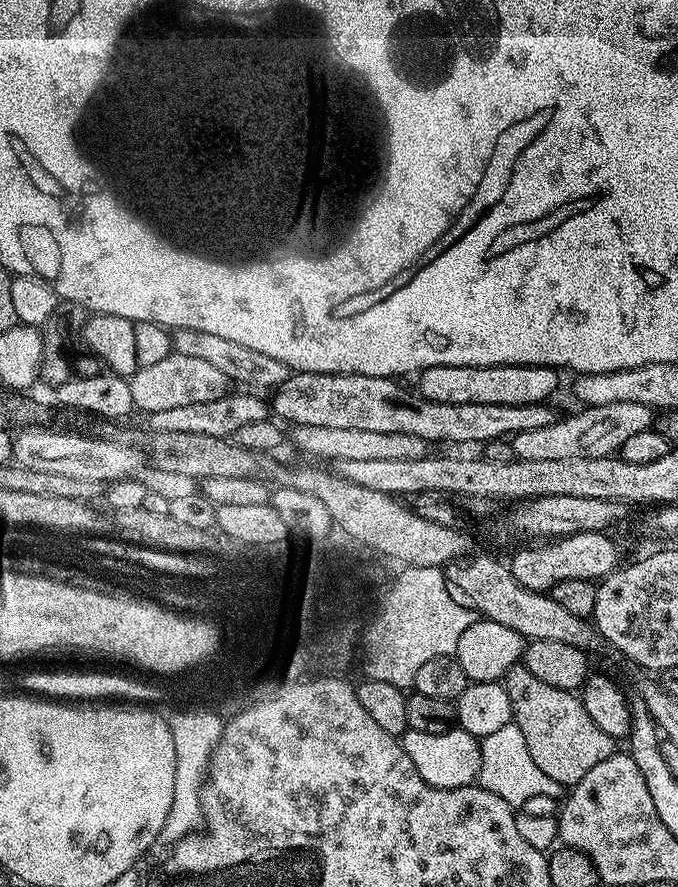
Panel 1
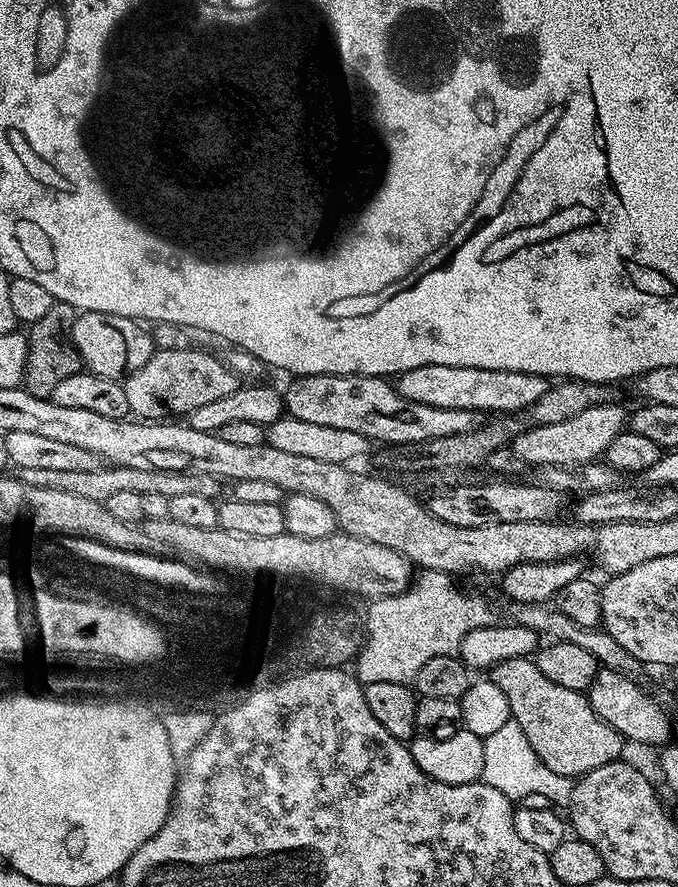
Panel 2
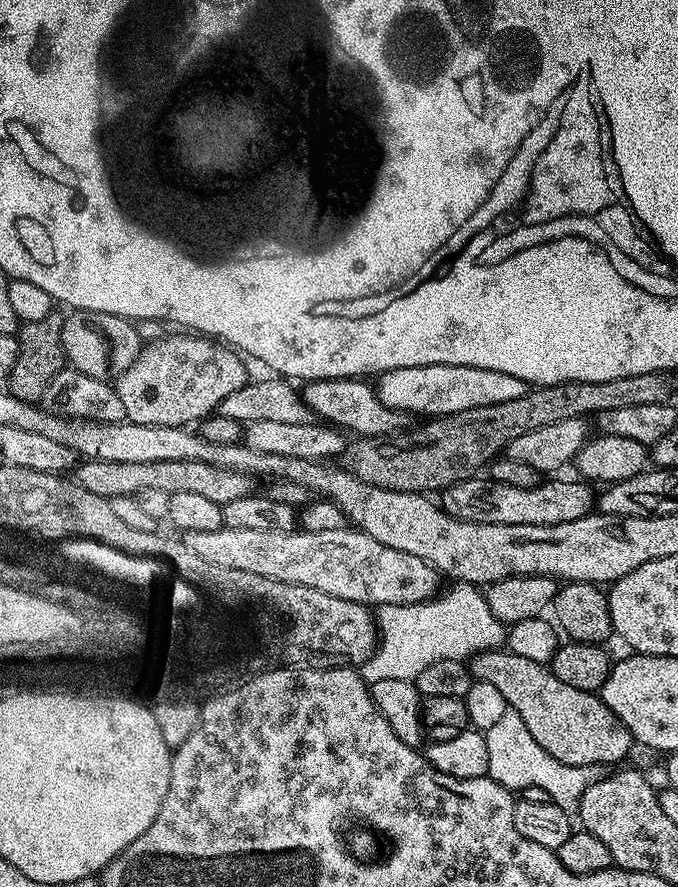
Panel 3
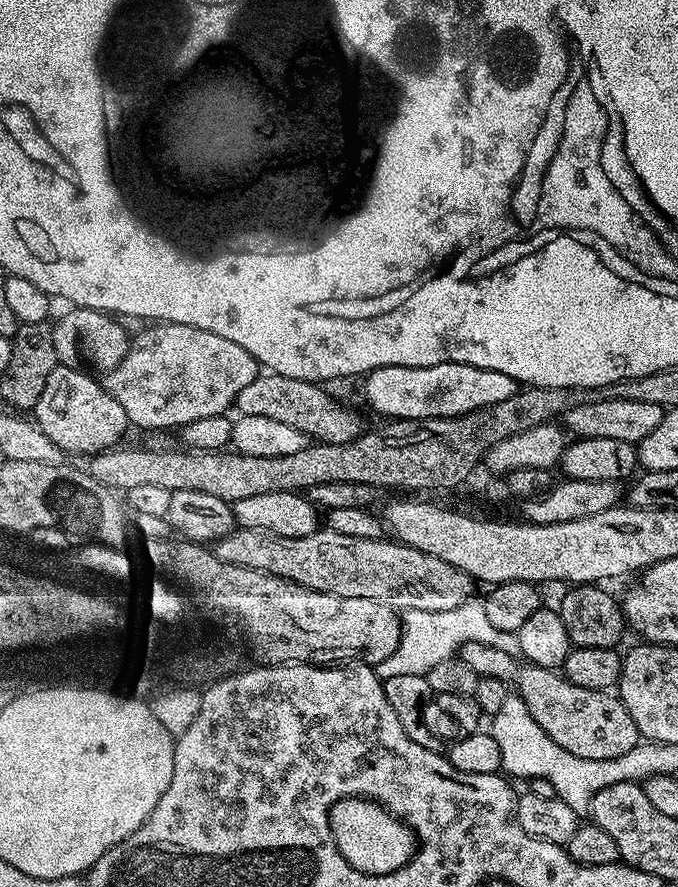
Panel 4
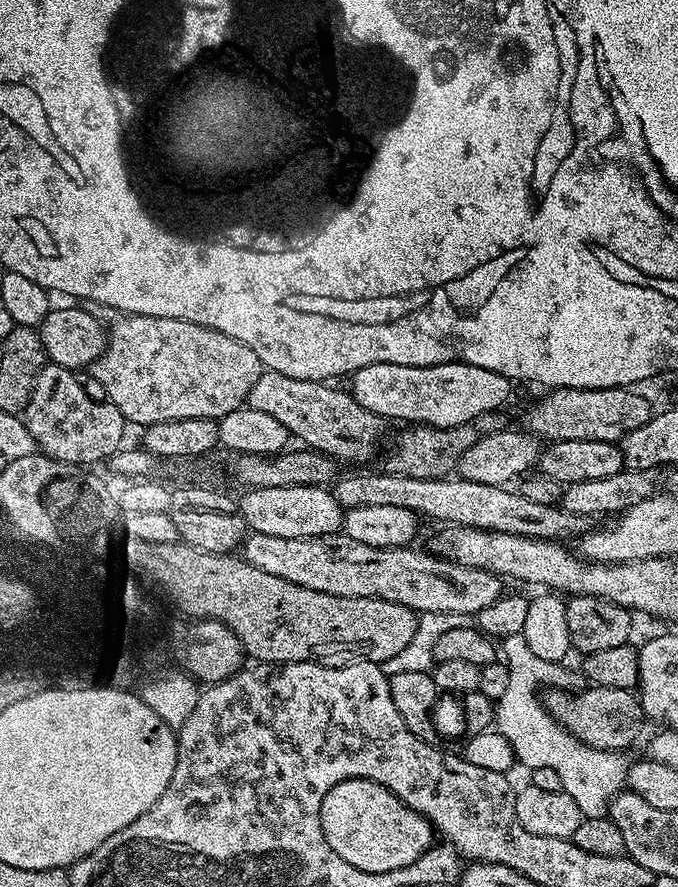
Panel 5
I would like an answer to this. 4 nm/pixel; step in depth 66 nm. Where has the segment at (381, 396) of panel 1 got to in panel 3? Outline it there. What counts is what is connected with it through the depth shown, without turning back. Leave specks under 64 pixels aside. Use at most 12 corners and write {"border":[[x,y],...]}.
{"border":[[364,378],[309,380],[313,417],[360,438],[411,429]]}

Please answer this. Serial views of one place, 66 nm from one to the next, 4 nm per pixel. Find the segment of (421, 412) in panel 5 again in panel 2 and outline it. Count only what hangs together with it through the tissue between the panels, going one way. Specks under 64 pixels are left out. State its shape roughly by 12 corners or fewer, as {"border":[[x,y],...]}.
{"border":[[418,366],[395,381],[402,398],[511,414],[549,377],[514,370]]}

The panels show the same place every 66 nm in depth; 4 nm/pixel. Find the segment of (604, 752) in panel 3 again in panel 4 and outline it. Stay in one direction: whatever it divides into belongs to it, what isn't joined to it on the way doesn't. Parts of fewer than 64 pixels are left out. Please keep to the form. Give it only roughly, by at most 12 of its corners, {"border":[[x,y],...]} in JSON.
{"border":[[482,642],[459,659],[512,682],[562,750],[605,760],[635,752],[638,726],[619,695]]}

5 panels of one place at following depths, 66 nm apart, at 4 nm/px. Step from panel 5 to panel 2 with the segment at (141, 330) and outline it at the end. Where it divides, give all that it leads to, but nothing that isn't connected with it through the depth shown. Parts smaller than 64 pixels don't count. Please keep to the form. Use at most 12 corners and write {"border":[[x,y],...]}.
{"border":[[199,347],[153,351],[123,381],[141,421],[184,418],[238,378]]}

